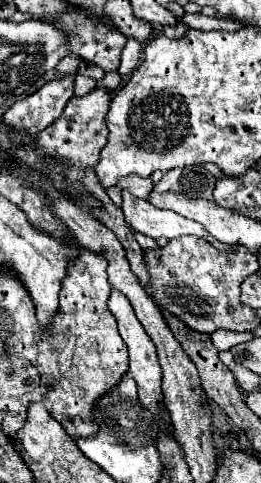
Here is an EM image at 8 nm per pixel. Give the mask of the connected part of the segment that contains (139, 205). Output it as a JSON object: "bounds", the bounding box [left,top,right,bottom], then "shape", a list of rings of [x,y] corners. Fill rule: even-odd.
{"bounds":[122,193,236,253],"shape":[[[122,193],[122,199],[124,199],[122,213],[124,213],[128,225],[142,235],[148,235],[152,239],[158,239],[158,237],[174,239],[174,237],[182,237],[182,235],[194,235],[194,237],[208,241],[218,251],[230,253],[236,249],[236,245],[224,245],[218,239],[210,237],[210,233],[202,225],[198,225],[196,221],[190,221],[178,213],[158,209],[158,207],[150,205],[150,201],[138,199],[132,193]]]}

